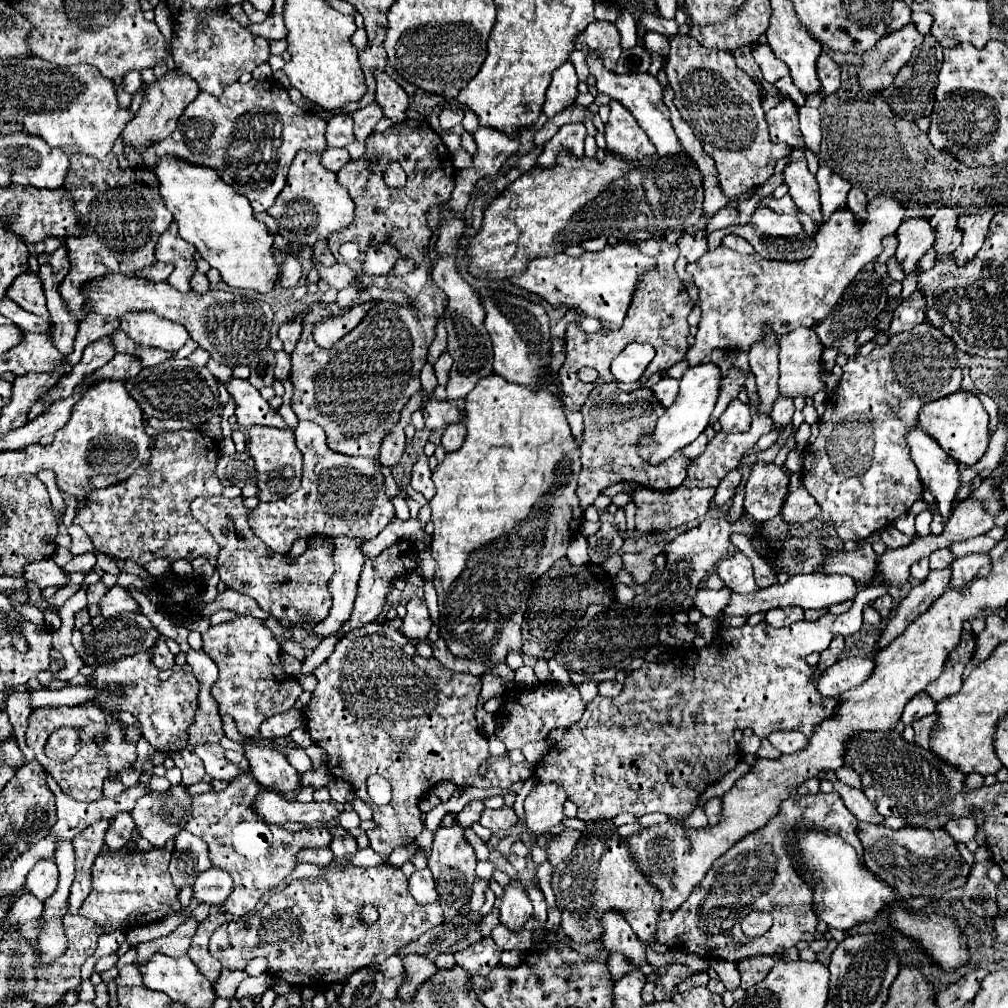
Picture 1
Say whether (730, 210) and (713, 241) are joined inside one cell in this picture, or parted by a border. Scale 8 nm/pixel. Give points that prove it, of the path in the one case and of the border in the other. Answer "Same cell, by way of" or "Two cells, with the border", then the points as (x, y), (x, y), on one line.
Two cells, with the border (708, 235), (716, 230), (721, 230), (729, 226), (735, 225)

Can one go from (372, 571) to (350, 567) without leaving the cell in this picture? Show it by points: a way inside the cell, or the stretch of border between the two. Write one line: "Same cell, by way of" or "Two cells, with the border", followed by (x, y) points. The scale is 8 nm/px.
Two cells, with the border (336, 633), (350, 618), (357, 595), (360, 575), (362, 574), (366, 559)

